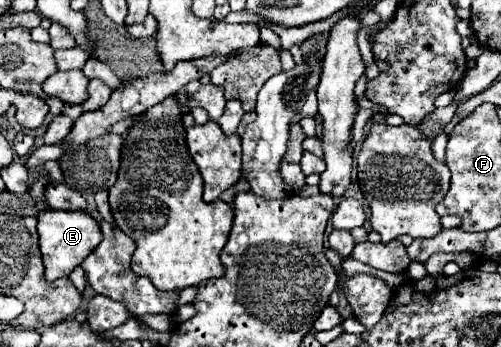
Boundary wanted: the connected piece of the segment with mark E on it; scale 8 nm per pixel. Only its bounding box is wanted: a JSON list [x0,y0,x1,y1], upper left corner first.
[38,210,102,280]

